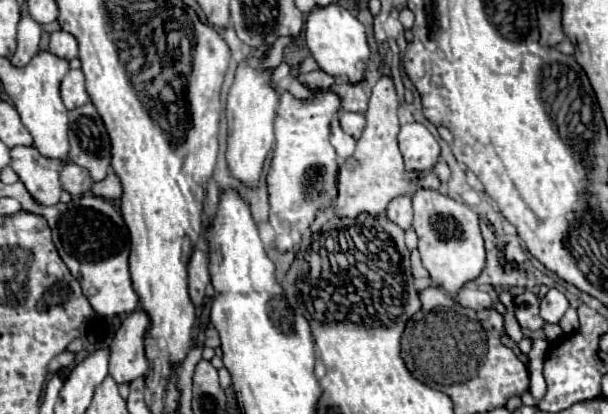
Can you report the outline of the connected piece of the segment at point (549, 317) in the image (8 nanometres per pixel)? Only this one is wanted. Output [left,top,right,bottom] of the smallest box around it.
[539,288,569,324]

